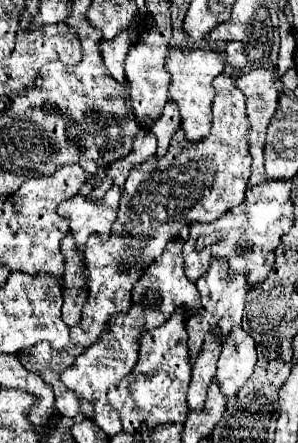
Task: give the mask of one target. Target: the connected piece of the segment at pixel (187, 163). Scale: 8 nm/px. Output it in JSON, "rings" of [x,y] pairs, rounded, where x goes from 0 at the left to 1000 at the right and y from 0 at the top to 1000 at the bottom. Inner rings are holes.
{"rings":[[[735,169],[718,178],[715,194],[728,201],[728,214],[711,230],[715,266],[701,305],[661,323],[634,323],[601,287],[547,354],[513,350],[440,381],[440,395],[406,427],[406,467],[393,499],[372,512],[366,540],[292,540],[285,598],[299,670],[279,688],[272,725],[238,738],[238,774],[205,792],[178,792],[164,774],[148,770],[64,797],[64,815],[77,819],[77,828],[131,833],[124,847],[178,874],[185,914],[211,941],[258,937],[265,901],[245,883],[211,878],[211,865],[198,860],[205,837],[238,828],[252,806],[292,792],[292,783],[326,770],[326,756],[339,756],[339,747],[352,747],[359,738],[366,711],[433,702],[446,639],[460,639],[473,612],[527,576],[540,576],[567,540],[581,540],[581,530],[607,521],[621,481],[681,476],[681,503],[708,503],[822,449],[849,363],[829,314],[836,273],[822,260],[822,214],[795,201],[775,169]]]}

